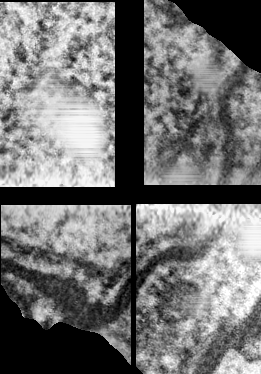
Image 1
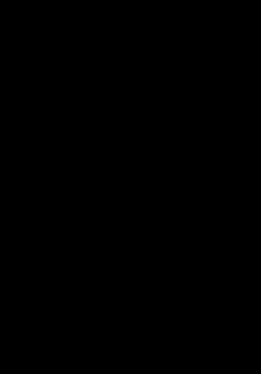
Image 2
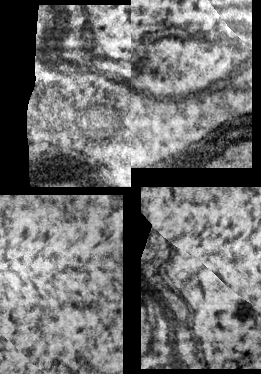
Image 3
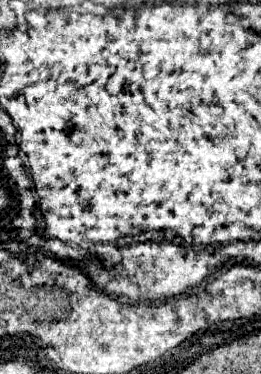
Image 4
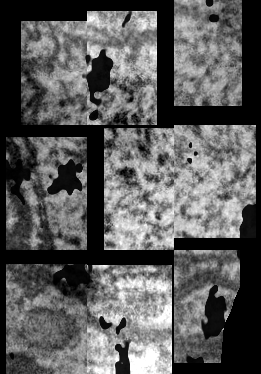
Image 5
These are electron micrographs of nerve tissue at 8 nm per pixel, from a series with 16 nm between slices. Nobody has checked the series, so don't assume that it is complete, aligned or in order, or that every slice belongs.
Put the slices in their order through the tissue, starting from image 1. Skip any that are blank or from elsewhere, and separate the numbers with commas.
1, 3, 4, 5

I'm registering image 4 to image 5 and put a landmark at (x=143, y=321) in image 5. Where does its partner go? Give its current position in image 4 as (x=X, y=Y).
(x=152, y=285)

